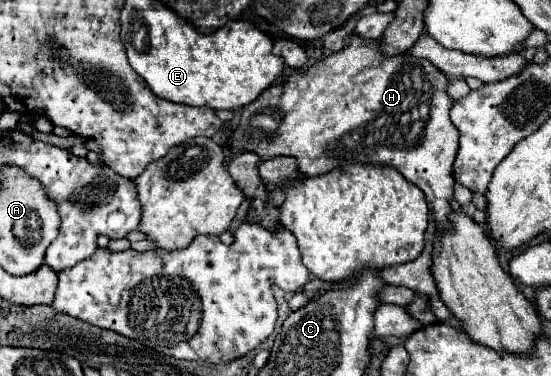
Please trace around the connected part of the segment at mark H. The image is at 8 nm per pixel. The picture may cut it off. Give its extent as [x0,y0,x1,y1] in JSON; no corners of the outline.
[225,35,459,233]

